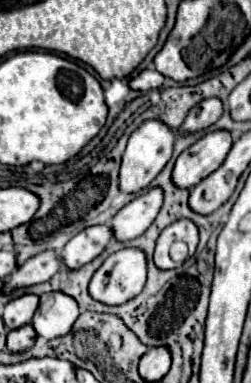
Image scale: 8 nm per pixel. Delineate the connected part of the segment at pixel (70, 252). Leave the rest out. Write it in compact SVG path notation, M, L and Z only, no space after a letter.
M108 225L88 227L64 245L64 249L60 251L60 261L66 269L80 269L82 265L98 257L108 241L112 241L112 229Z

